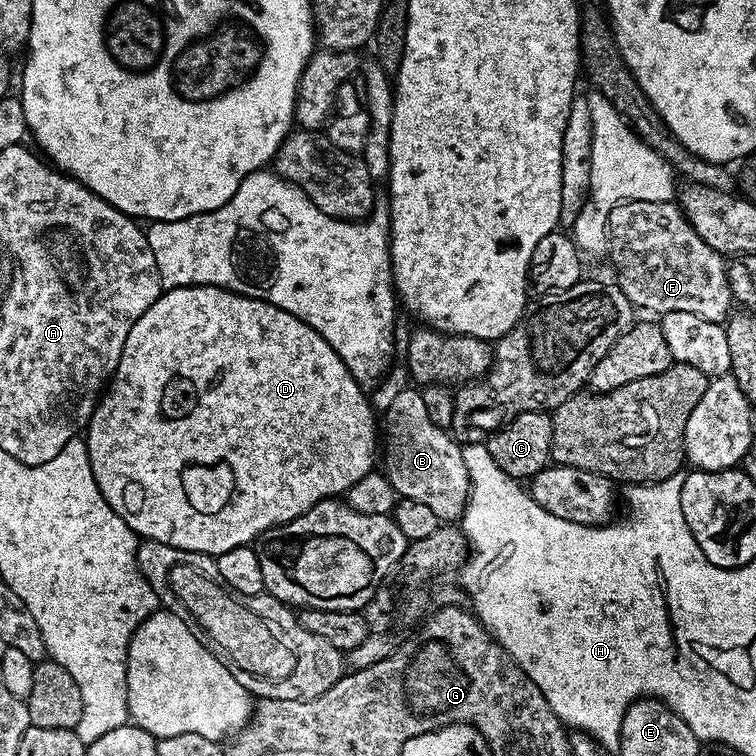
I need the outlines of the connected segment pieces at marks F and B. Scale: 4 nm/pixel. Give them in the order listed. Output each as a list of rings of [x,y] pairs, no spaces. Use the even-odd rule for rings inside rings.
[[[623,200],[610,210],[606,256],[616,267],[615,283],[637,309],[663,314],[698,314],[724,324],[733,307],[725,257],[714,251],[688,225],[679,203],[672,200]]]
[[[411,386],[396,392],[388,404],[384,416],[382,412],[382,471],[394,486],[397,497],[414,502],[423,502],[442,522],[456,522],[468,507],[468,494],[472,490],[472,479],[468,476],[464,461],[464,448],[454,439],[451,431],[434,426],[430,414],[422,402],[420,388]]]

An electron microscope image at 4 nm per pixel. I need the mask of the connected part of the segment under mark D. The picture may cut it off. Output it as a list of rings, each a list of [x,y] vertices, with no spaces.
[[[195,284],[189,288],[169,288],[161,291],[160,297],[152,303],[150,310],[146,310],[146,314],[142,314],[142,318],[138,318],[138,322],[134,322],[134,326],[130,326],[130,334],[126,334],[126,346],[122,346],[122,358],[118,362],[116,371],[112,373],[111,381],[101,395],[94,414],[88,419],[86,443],[90,454],[90,466],[94,470],[94,483],[96,483],[96,489],[102,494],[102,498],[106,498],[108,505],[124,519],[128,529],[135,532],[137,537],[144,540],[157,540],[166,546],[174,546],[184,554],[201,552],[204,556],[215,558],[226,554],[226,550],[251,545],[266,530],[276,528],[279,524],[285,524],[306,514],[306,510],[310,510],[318,502],[329,498],[343,497],[359,480],[366,478],[368,472],[373,471],[375,464],[372,463],[375,460],[377,463],[378,460],[378,416],[377,413],[376,416],[372,413],[372,404],[368,401],[368,396],[369,393],[360,387],[354,374],[350,374],[350,370],[346,370],[346,362],[342,362],[342,358],[338,358],[338,354],[334,354],[334,346],[330,346],[330,342],[326,342],[326,338],[322,338],[322,334],[318,334],[318,330],[314,330],[306,322],[302,322],[302,318],[294,318],[294,314],[265,300],[240,296],[236,292],[229,292],[226,288],[215,288],[205,284]]]

